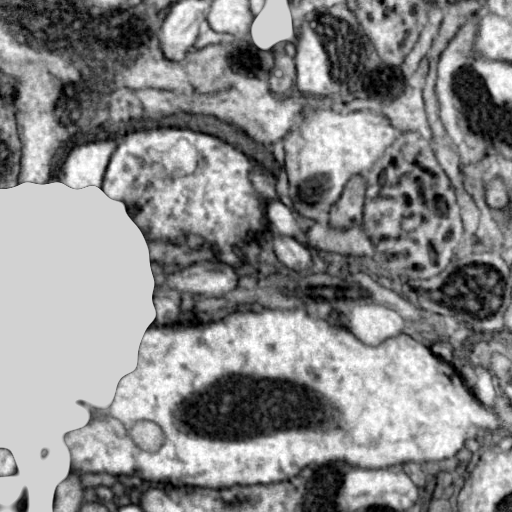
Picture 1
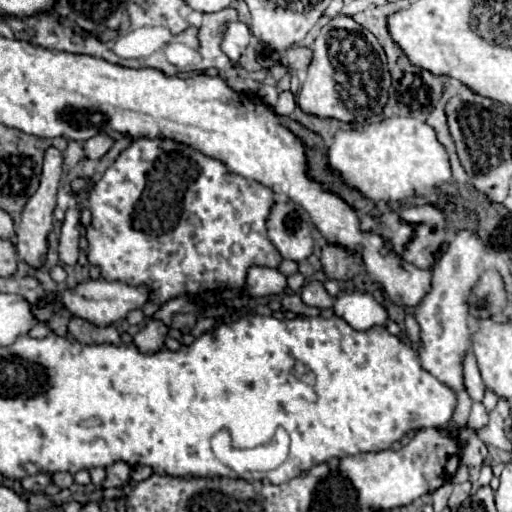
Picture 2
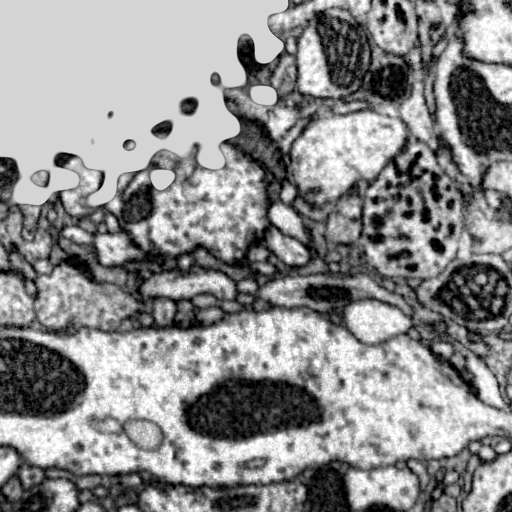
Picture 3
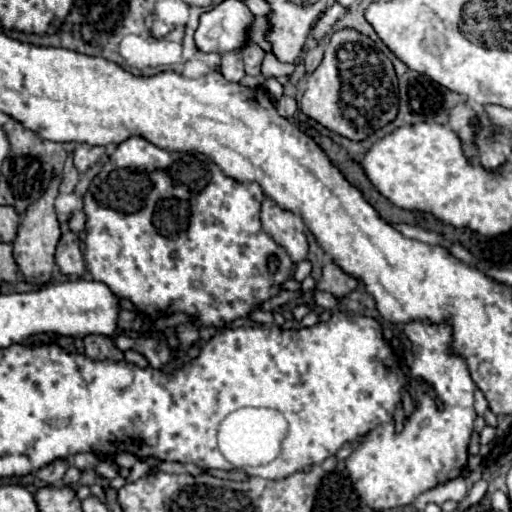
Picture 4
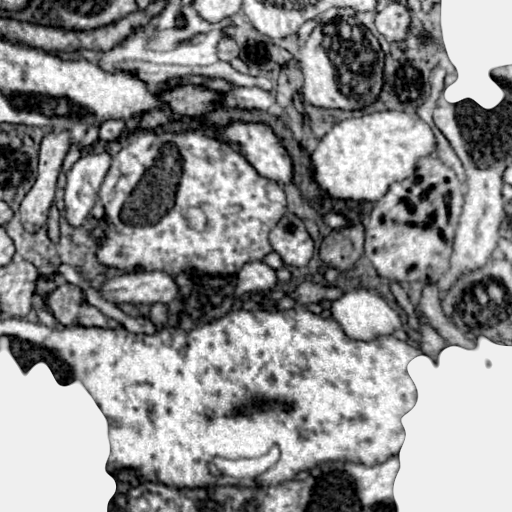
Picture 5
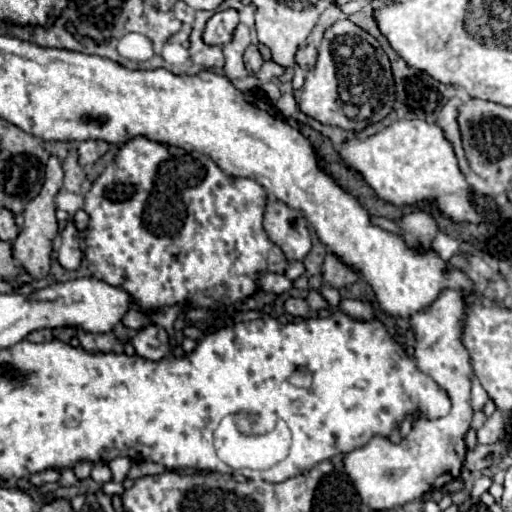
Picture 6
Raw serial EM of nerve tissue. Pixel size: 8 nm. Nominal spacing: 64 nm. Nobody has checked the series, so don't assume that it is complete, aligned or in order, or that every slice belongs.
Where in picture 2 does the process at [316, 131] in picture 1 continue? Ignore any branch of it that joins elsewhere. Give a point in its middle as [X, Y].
[388, 161]

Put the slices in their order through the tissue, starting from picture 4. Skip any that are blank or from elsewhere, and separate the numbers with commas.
4, 6, 2, 5, 3, 1

